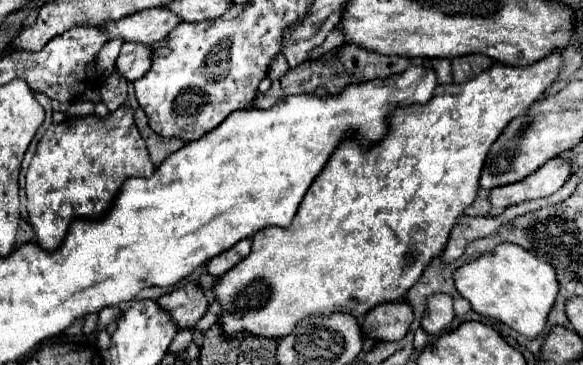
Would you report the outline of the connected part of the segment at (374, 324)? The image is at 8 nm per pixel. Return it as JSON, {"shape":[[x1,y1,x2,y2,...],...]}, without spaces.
{"shape":[[387,302,367,312,361,328,375,340,401,340,413,322,413,308,409,302]]}

